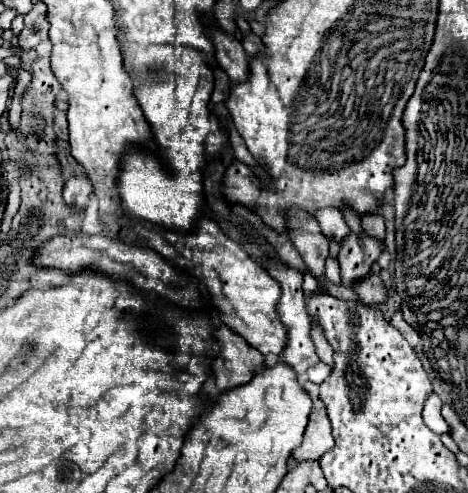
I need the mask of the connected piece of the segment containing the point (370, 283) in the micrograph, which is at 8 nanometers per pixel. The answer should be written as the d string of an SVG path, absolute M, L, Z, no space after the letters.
M374 273L364 279L354 281L352 291L360 297L360 301L366 301L368 305L376 305L386 299L386 287L384 287L380 275L374 275Z

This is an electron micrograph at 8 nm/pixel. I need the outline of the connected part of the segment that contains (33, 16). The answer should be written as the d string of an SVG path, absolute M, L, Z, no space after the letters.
M36 3L30 13L24 17L24 31L20 33L20 47L24 51L34 49L38 43L48 39L48 25L46 25L46 5Z

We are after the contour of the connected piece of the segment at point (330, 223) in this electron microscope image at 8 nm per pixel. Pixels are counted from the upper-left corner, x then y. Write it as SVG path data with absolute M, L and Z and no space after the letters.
M336 207L316 209L316 211L314 211L314 217L316 217L316 221L320 223L320 229L322 229L322 233L324 233L328 239L342 241L342 237L346 237L346 235L350 233L350 227L346 225L340 209L336 209Z

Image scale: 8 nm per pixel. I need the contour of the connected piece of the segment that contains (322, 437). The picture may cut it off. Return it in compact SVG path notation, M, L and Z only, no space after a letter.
M306 381L304 389L310 393L310 397L314 401L314 407L312 407L310 421L308 421L308 427L306 427L306 433L304 433L304 441L302 441L300 447L296 447L292 451L292 457L298 459L298 461L304 461L304 459L318 461L318 457L322 453L326 453L334 447L334 437L332 437L326 405L320 399L318 385L312 383L312 381Z

